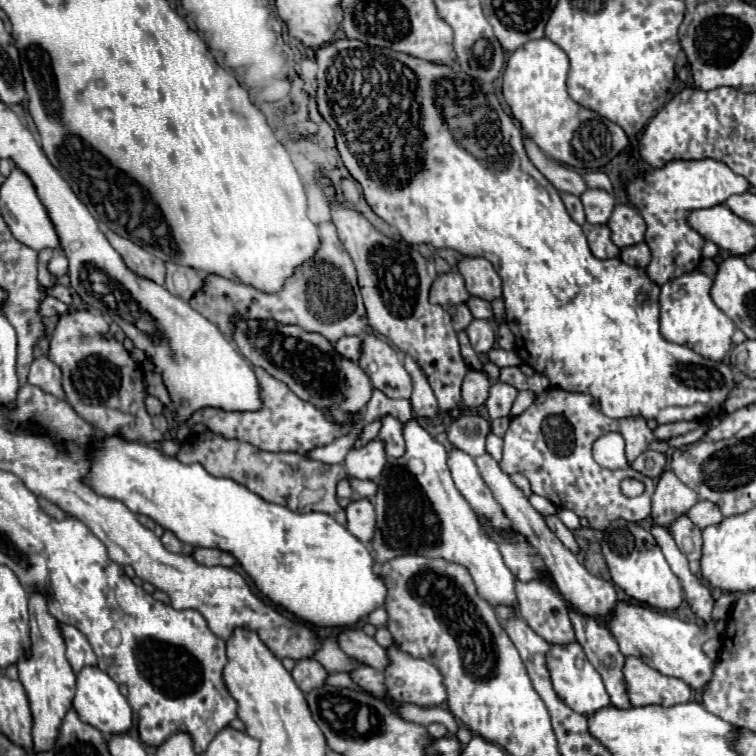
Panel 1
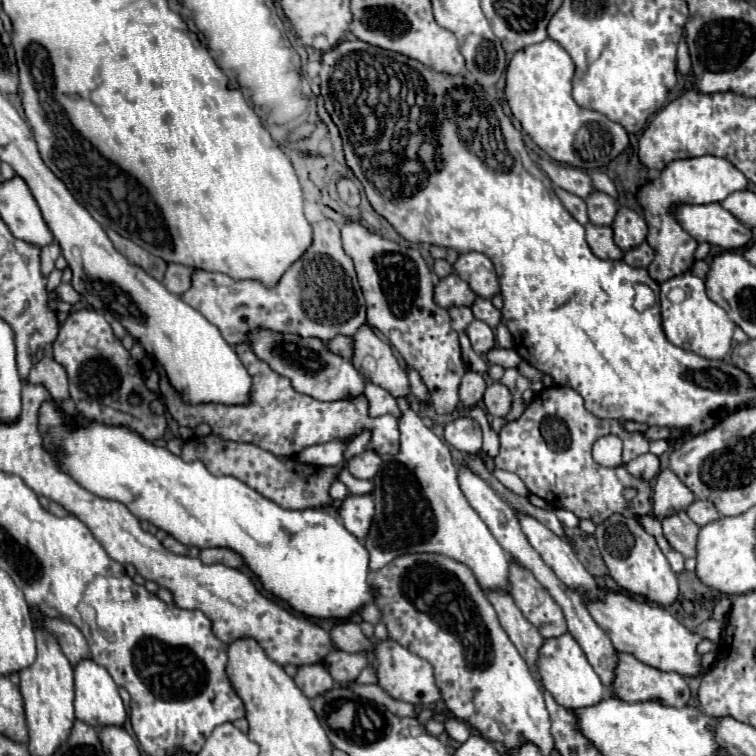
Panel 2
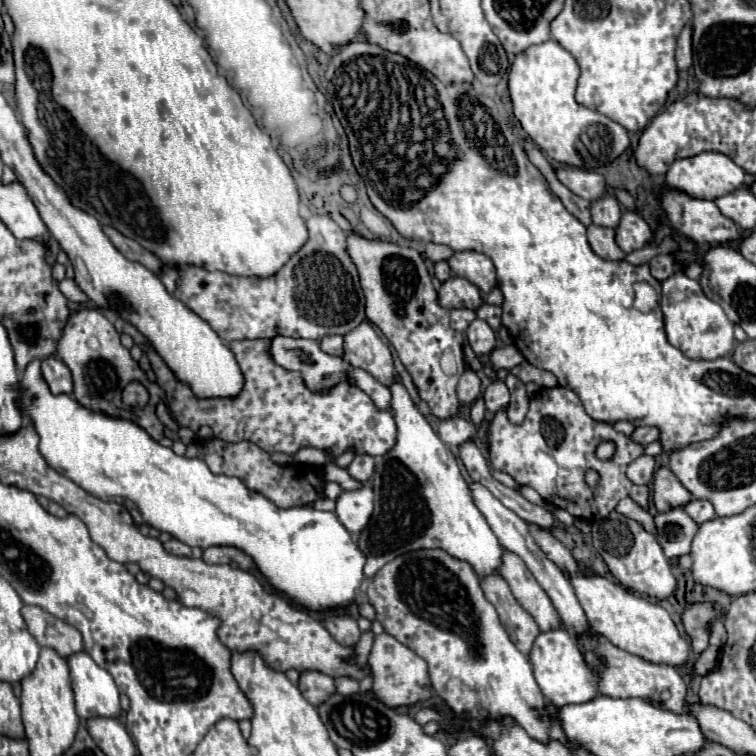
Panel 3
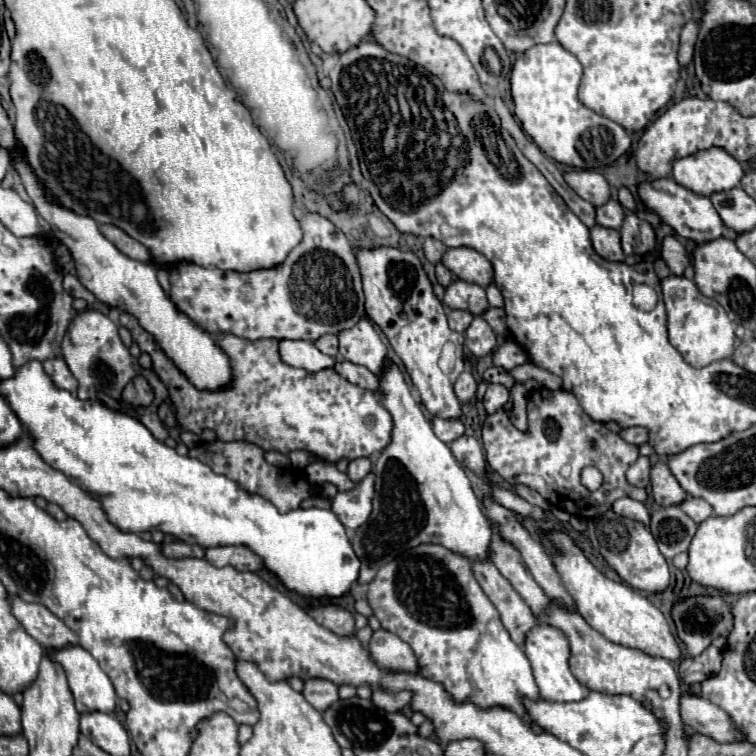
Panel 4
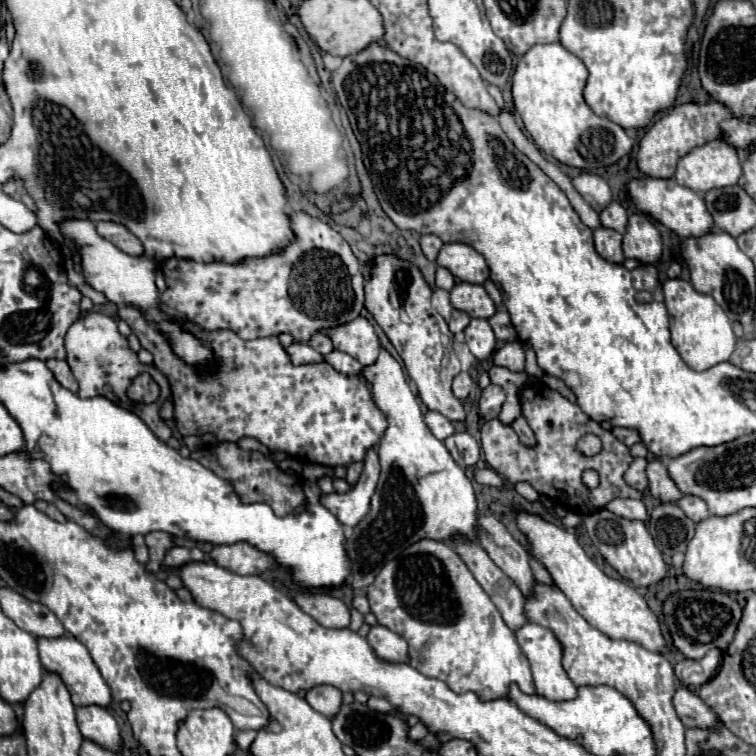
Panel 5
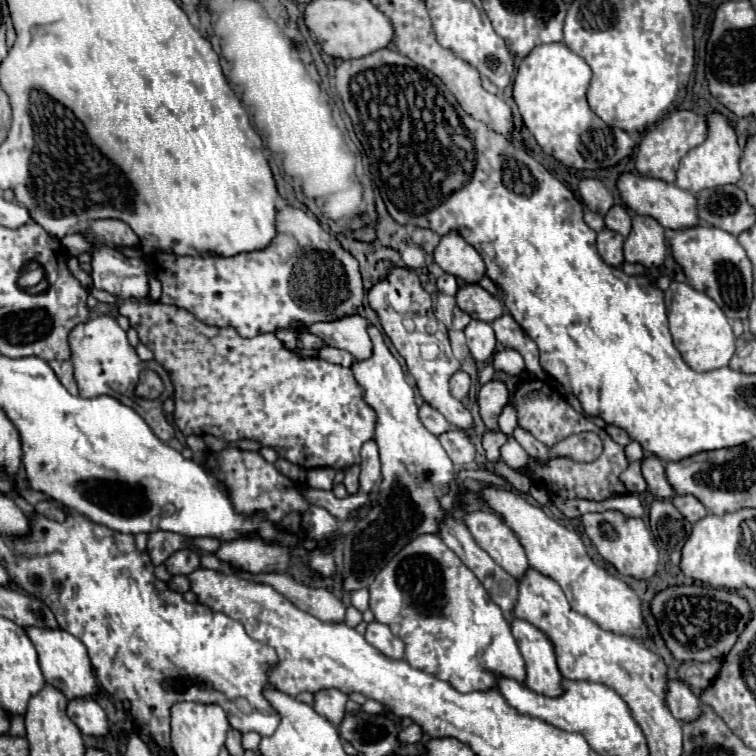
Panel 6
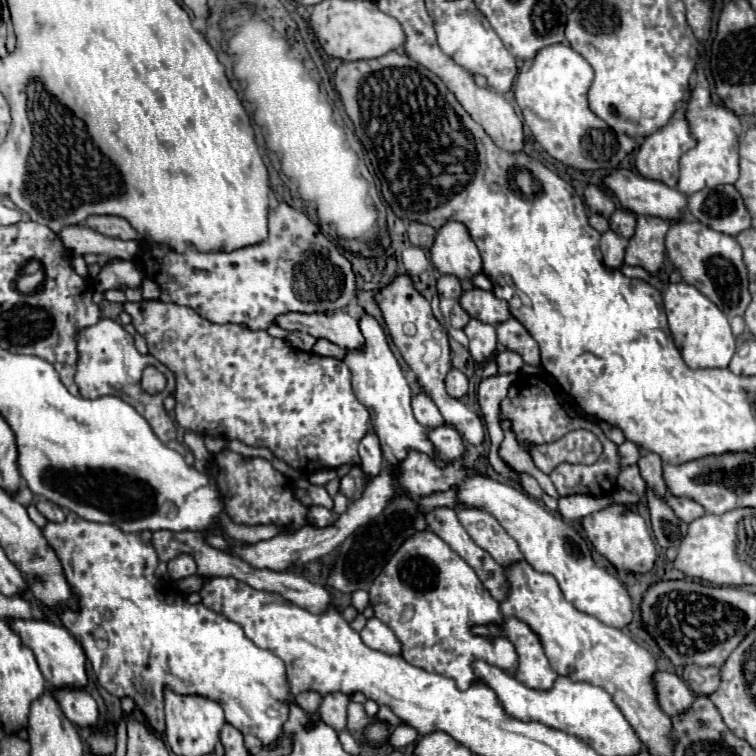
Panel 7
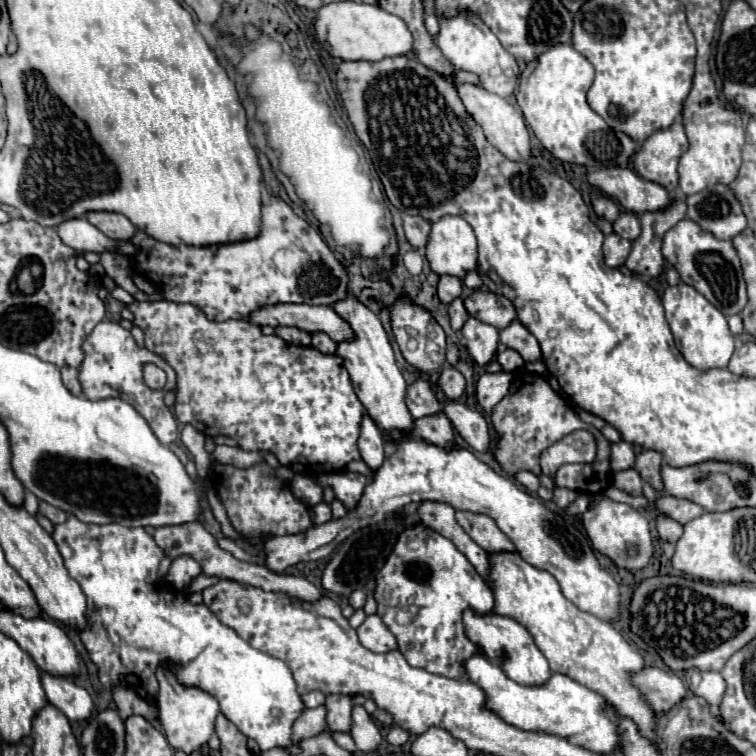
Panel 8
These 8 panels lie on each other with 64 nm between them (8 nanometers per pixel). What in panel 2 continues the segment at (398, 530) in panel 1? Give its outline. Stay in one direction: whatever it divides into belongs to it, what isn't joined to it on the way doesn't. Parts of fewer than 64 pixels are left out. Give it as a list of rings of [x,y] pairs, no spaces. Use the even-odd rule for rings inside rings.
[[[400,396],[400,452],[384,462],[391,466],[374,480],[376,514],[364,546],[370,554],[370,570],[380,570],[396,556],[412,552],[438,552],[466,564],[484,590],[508,592],[508,554],[500,548],[478,512],[470,506],[456,480],[456,466],[450,448],[440,440],[422,418],[410,408],[408,398]]]

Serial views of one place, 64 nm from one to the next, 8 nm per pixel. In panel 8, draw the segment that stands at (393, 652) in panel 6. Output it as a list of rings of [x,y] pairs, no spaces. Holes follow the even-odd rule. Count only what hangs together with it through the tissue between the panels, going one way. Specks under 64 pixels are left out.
[[[378,614],[366,616],[366,620],[356,628],[358,640],[364,648],[370,652],[388,652],[398,648],[394,634],[388,630],[388,626],[380,620]]]

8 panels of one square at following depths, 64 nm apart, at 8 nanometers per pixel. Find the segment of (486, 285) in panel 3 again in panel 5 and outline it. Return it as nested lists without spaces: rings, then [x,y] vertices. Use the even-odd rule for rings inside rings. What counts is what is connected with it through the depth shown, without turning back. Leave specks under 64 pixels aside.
[[[444,244],[438,252],[436,264],[450,270],[458,280],[470,284],[484,284],[490,276],[484,256],[468,244]]]

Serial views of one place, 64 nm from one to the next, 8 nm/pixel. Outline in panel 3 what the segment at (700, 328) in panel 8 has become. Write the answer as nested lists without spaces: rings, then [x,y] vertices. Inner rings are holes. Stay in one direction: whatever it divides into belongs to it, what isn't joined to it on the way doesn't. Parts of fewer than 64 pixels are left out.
[[[682,270],[662,282],[662,300],[660,308],[666,320],[668,342],[692,358],[692,360],[716,360],[722,356],[732,356],[734,348],[734,324],[724,314],[722,306],[714,300],[708,300],[698,284],[698,280],[690,280]],[[680,292],[680,298],[672,298]]]

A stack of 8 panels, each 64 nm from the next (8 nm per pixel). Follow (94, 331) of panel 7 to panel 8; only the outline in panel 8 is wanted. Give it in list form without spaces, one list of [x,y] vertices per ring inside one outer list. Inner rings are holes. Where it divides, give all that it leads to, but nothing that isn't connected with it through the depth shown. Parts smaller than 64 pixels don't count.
[[[102,320],[100,324],[94,326],[94,330],[88,334],[84,342],[84,362],[80,366],[80,382],[84,388],[84,396],[90,400],[104,400],[104,398],[122,398],[130,402],[142,416],[148,420],[148,426],[156,434],[156,438],[168,446],[178,438],[178,422],[164,404],[164,394],[162,390],[152,390],[144,384],[142,380],[142,368],[148,362],[154,362],[168,374],[168,390],[176,386],[176,374],[168,366],[168,362],[162,356],[156,356],[148,348],[140,348],[130,334],[130,330],[124,330],[118,322]]]

